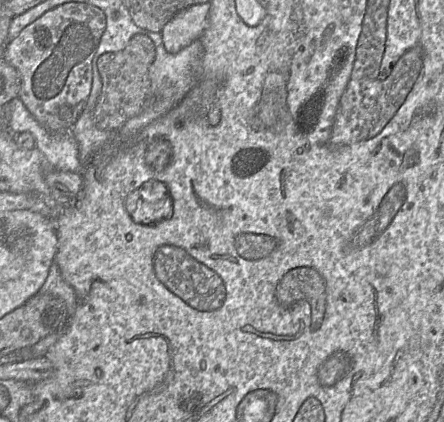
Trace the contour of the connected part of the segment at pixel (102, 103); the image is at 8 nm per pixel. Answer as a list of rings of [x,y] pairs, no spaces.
[[[142,34],[131,37],[123,50],[107,52],[99,57],[97,65],[102,88],[94,109],[94,122],[98,129],[116,132],[126,121],[146,108],[152,98],[149,67],[154,58],[154,44],[149,37]]]

